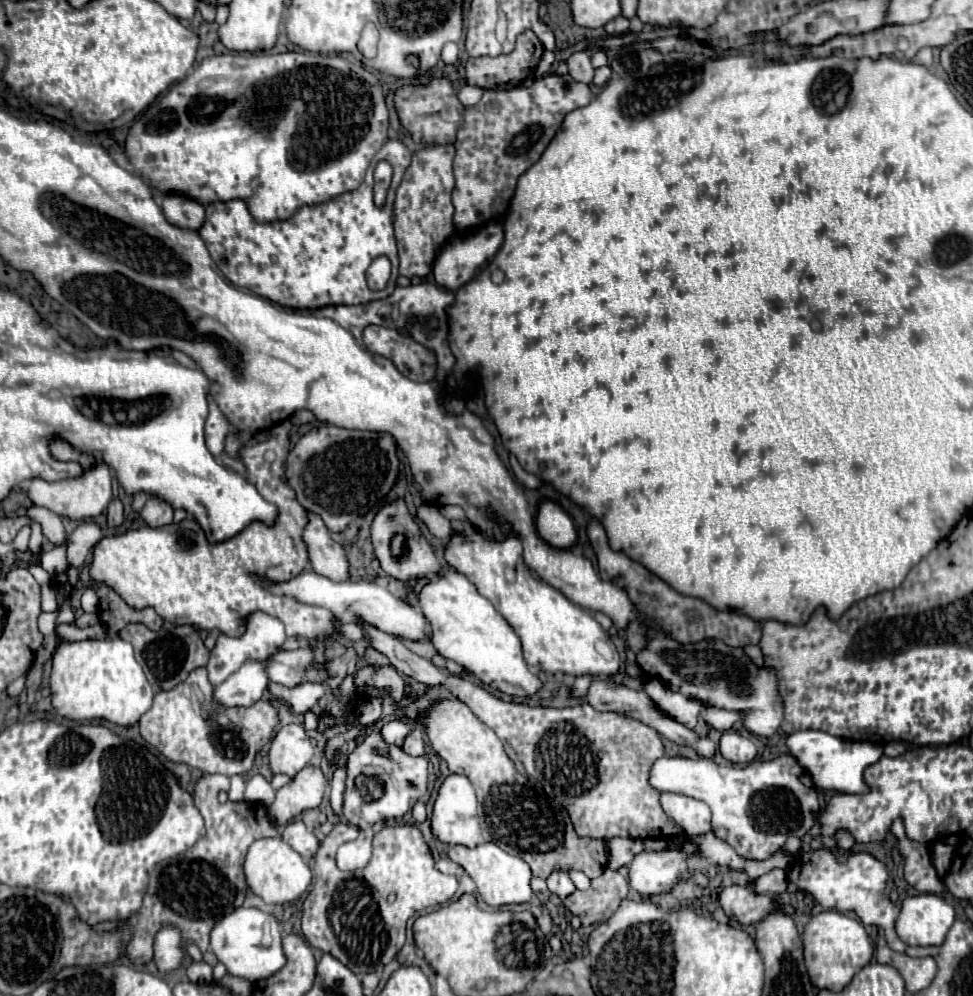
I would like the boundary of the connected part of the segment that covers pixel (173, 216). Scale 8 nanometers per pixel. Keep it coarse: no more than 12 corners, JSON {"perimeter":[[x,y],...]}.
{"perimeter":[[166,192],[162,212],[174,226],[198,230],[204,206]]}

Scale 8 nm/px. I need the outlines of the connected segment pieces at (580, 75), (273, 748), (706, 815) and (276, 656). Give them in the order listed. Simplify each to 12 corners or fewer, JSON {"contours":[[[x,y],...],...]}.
{"contours":[[[574,52],[568,60],[570,76],[590,84],[594,68],[586,52]],[[302,724],[280,728],[272,770],[302,770],[314,754]],[[662,792],[662,810],[690,836],[710,832],[710,808]],[[310,648],[278,650],[266,660],[268,678],[302,682],[314,664]]]}

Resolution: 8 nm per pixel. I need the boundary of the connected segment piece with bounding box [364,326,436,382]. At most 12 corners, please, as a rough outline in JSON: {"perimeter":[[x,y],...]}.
{"perimeter":[[368,326],[364,344],[410,380],[428,382],[436,358],[398,330]]}

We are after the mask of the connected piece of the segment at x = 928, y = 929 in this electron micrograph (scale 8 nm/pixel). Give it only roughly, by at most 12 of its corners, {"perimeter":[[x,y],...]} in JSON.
{"perimeter":[[936,894],[902,902],[896,932],[910,946],[940,946],[954,920]]}

